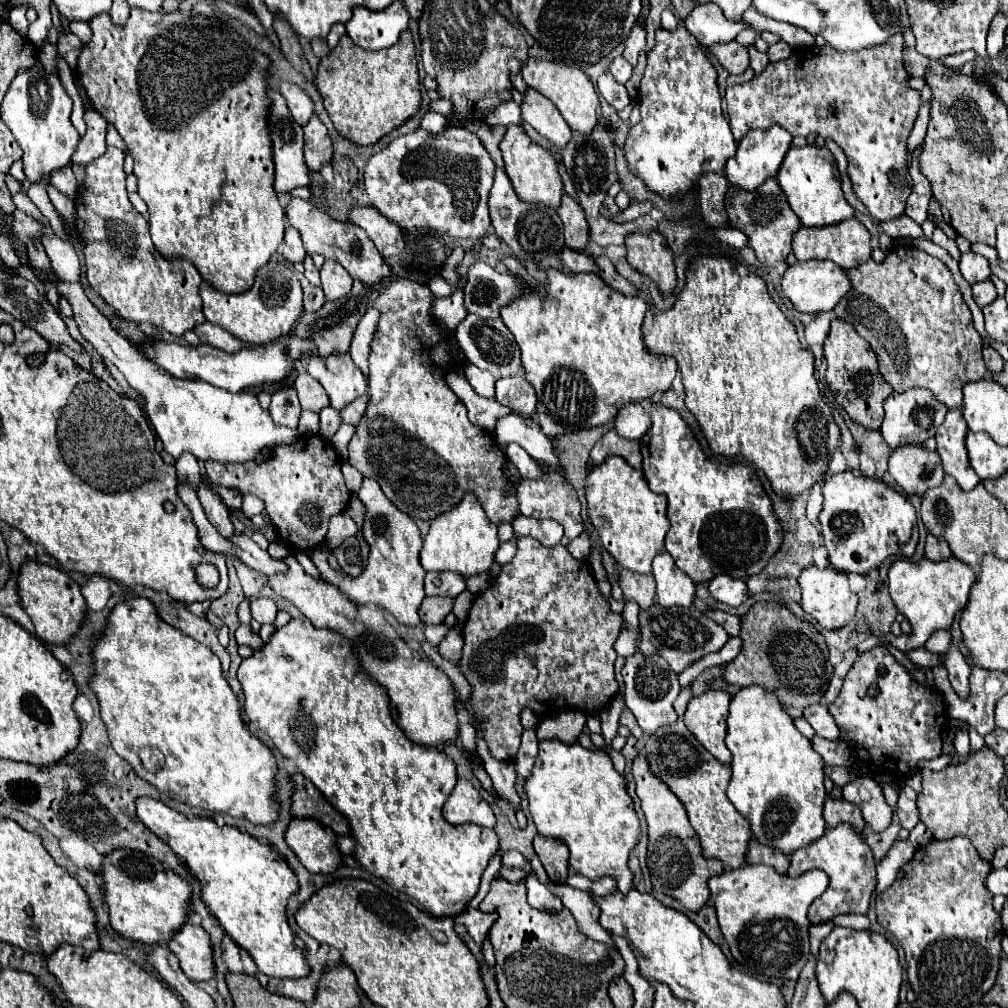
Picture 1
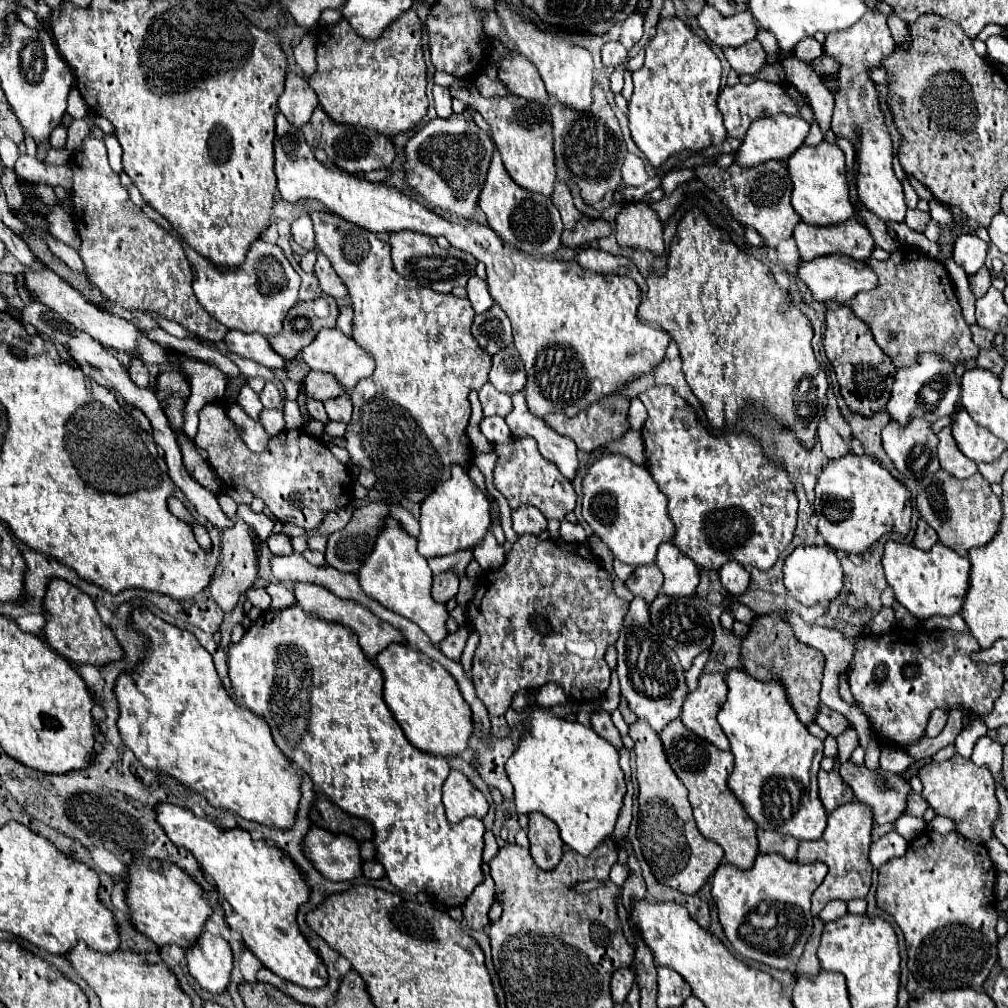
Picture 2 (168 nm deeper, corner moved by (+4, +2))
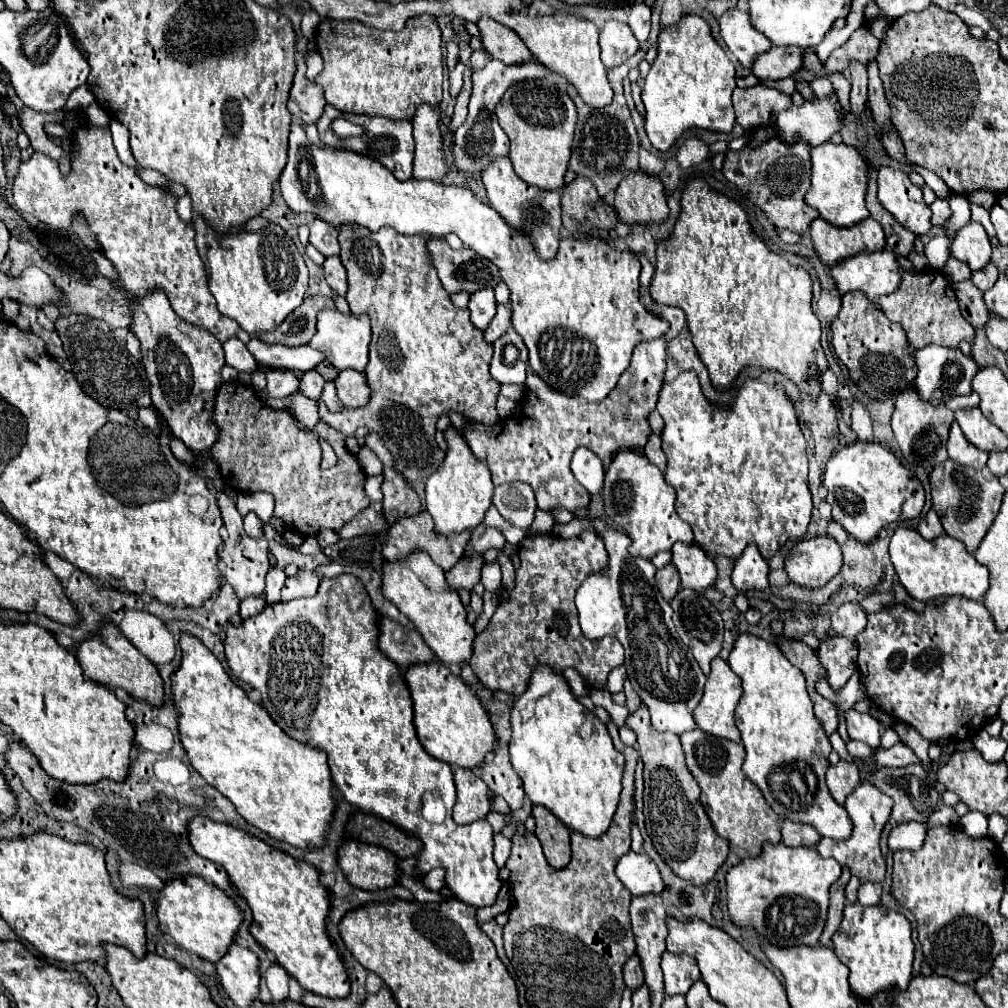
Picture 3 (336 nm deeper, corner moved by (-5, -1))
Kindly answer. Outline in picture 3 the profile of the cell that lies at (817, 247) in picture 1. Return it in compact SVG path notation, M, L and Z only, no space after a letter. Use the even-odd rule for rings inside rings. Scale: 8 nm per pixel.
M817 218L809 226L809 236L821 262L829 268L847 256L859 252L879 252L885 248L883 228L873 218L849 228L839 228Z

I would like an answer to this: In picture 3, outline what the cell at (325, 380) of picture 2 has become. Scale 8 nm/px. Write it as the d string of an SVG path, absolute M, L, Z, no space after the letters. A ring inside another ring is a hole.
M343 370L343 372L339 372L339 376L333 382L337 388L339 400L347 408L361 408L369 402L369 386L367 386L363 372Z

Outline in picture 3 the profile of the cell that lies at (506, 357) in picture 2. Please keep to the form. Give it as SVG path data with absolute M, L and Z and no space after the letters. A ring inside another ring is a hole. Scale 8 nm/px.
M509 328L501 340L493 344L495 354L491 360L491 376L499 384L525 384L527 378L527 348L521 336Z

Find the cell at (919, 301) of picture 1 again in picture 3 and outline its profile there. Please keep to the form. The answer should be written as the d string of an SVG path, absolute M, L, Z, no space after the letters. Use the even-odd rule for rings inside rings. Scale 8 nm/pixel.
M901 268L899 274L901 274L899 288L893 294L881 296L877 306L891 322L899 322L905 328L907 342L913 350L919 350L929 344L959 348L961 340L967 340L969 344L973 344L975 330L961 316L955 288L941 270L909 272L909 270Z

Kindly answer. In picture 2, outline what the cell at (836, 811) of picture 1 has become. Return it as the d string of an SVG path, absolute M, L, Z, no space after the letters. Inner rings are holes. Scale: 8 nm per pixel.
M820 769L818 785L820 785L820 799L828 813L832 813L836 807L840 807L844 803L850 803L854 797L850 785L844 785L844 781L836 769L832 769L832 771Z

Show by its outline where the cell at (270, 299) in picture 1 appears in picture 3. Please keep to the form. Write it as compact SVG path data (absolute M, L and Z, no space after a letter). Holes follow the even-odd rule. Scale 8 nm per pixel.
M199 216L191 220L195 230L195 244L205 264L209 290L217 300L217 310L239 322L247 334L275 330L297 306L303 304L307 294L307 266L297 252L293 240L279 224L259 232L217 236Z

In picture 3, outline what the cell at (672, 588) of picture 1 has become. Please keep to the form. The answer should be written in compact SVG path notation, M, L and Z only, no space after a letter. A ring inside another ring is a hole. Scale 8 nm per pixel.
M673 544L671 548L673 560L671 564L679 572L681 588L691 588L691 590L705 590L709 588L715 578L717 578L717 568L713 558L697 548L695 544Z

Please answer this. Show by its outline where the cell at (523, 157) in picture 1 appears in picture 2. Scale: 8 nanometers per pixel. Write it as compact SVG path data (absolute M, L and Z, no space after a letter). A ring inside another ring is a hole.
M462 79L452 83L448 89L450 89L452 97L472 105L484 117L484 121L490 125L496 149L502 155L508 175L520 187L550 197L554 191L554 181L556 181L552 125L550 125L550 121L546 121L546 115L540 109L540 105L536 105L536 101L524 101L522 97L516 97L512 93L504 95L504 97L486 99L478 93L478 89L474 87L472 81L462 81Z

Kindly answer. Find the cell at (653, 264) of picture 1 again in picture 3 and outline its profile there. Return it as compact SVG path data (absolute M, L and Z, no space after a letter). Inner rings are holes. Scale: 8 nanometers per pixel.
M641 170L627 176L615 194L615 210L625 224L661 224L669 216L663 184Z

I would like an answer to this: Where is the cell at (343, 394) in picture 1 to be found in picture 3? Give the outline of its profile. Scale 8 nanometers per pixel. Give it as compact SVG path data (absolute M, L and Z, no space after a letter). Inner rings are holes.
M323 310L317 316L317 332L311 338L309 346L323 352L325 360L331 362L337 370L353 368L365 372L369 362L369 342L371 342L371 324L367 316L345 316L339 310Z

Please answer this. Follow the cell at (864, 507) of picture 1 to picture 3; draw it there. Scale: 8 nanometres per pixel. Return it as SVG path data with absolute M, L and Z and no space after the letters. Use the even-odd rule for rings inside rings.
M855 442L839 448L827 462L823 484L827 488L825 500L833 508L831 518L863 544L871 542L890 523L919 518L925 504L923 486L877 442Z

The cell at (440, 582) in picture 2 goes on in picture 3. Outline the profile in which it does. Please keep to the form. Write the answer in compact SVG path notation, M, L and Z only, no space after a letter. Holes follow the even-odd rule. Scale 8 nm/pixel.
M469 556L461 558L449 572L445 572L447 584L453 590L473 590L473 586L481 578L481 568L483 568L483 556Z

